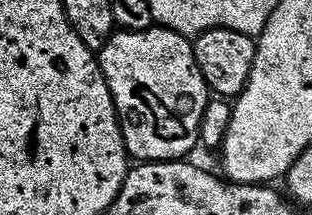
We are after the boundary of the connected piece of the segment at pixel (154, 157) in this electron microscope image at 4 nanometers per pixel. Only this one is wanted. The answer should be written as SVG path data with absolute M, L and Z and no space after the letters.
M157 24L140 31L119 29L96 57L118 113L127 155L138 162L185 159L198 142L205 108L212 98L194 59L191 39Z

